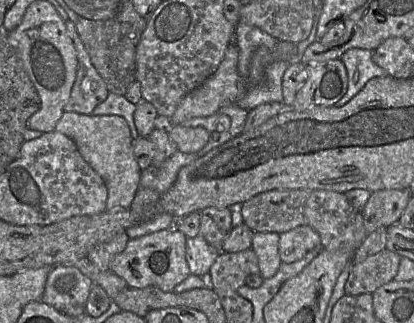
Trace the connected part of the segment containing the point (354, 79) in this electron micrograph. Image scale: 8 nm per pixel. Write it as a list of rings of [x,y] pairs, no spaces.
[[[351,48],[342,55],[341,60],[347,69],[348,89],[335,106],[349,102],[370,79],[388,75],[386,70],[373,61],[372,55],[372,50],[362,48]]]

